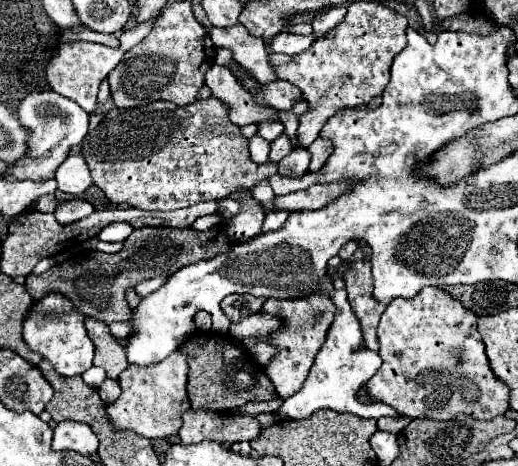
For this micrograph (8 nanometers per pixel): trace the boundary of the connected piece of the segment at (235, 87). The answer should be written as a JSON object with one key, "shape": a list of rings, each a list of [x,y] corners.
{"shape":[[[213,65],[207,75],[205,83],[211,87],[211,93],[223,99],[231,107],[231,121],[235,125],[249,125],[261,121],[279,121],[279,111],[271,107],[255,107],[251,103],[249,91],[237,83],[233,73],[227,67]]]}

